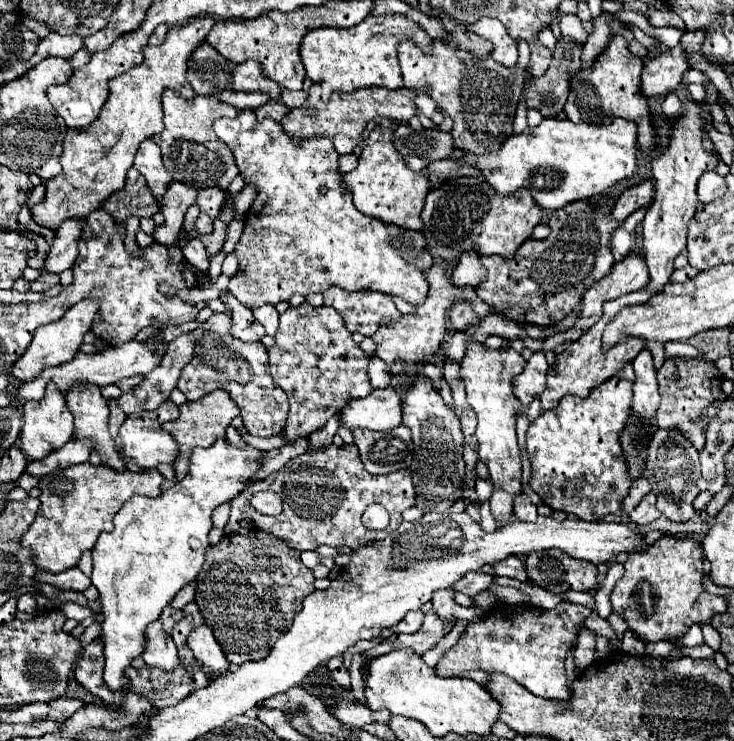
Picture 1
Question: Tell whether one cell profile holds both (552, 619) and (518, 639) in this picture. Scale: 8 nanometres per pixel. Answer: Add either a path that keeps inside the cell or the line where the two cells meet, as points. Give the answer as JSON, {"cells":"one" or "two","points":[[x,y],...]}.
{"cells":"one","points":[[532,620]]}

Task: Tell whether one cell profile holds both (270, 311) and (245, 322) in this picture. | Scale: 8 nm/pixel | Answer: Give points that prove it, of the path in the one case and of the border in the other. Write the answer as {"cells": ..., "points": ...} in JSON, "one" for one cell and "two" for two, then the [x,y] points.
{"cells":"two","points":[[253,309],[254,318],[256,318],[256,320],[260,322],[262,326],[264,326],[267,334]]}

